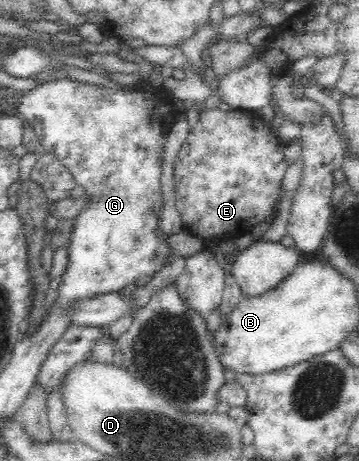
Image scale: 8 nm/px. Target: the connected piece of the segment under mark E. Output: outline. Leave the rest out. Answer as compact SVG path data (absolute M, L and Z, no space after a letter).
M204 109L194 115L190 131L176 155L174 163L175 207L177 207L177 211L179 211L179 215L183 221L183 230L194 236L199 236L203 241L217 238L230 238L233 240L250 233L255 225L265 221L276 212L276 207L279 203L277 200L280 198L281 181L289 164L285 161L286 159L283 154L284 144L281 143L278 136L271 131L267 124L260 114L245 109Z

